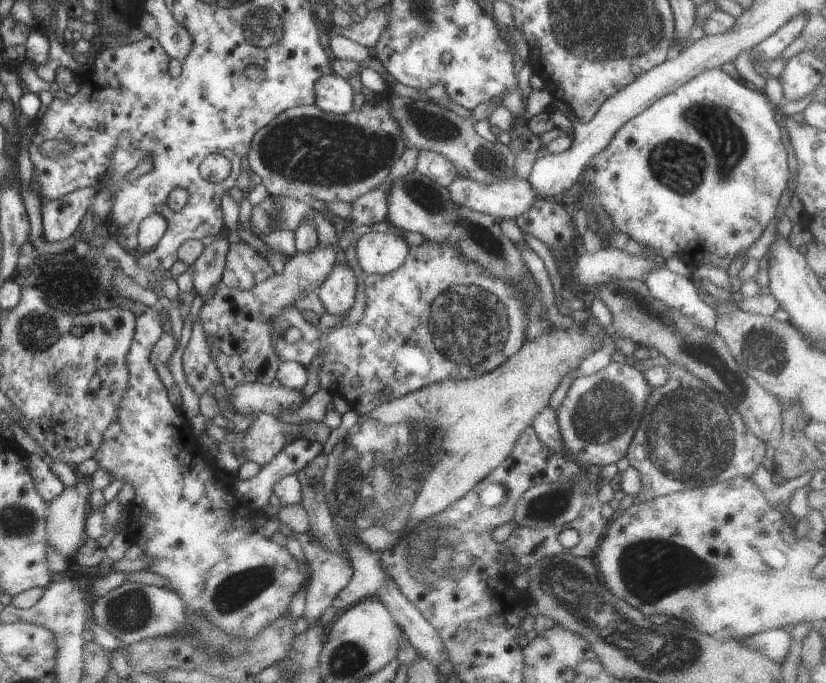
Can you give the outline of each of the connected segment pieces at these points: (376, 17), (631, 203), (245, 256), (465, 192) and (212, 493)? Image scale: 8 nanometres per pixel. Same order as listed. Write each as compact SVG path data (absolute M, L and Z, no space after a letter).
M386 6L367 12L365 17L361 17L360 22L354 22L349 27L342 28L340 25L332 25L331 30L340 36L352 39L354 42L373 49L378 42L381 32L388 26L389 18Z
M720 68L702 71L676 90L655 100L652 106L646 107L646 110L622 125L612 137L610 144L607 144L606 148L596 154L586 165L583 170L583 184L588 187L590 183L595 197L611 216L613 225L618 232L628 234L630 238L650 252L657 252L665 259L676 256L692 269L703 264L728 269L732 260L744 256L746 250L762 236L768 223L774 219L782 190L791 177L788 170L788 153L786 153L784 142L782 142L782 130L774 117L775 112L774 106L760 90L750 89L748 84L745 85L742 81L735 80Z
M243 241L229 243L222 284L247 291L274 275L270 263Z
M458 175L448 186L451 199L459 207L466 207L485 215L492 215L503 218L518 218L531 208L537 198L536 191L529 183L528 179L516 180L511 178L509 181L500 181L491 185L481 181L473 181L465 176Z
M160 306L146 307L137 317L134 340L126 356L129 381L123 394L115 421L105 430L103 443L93 458L100 461L100 467L113 474L114 479L122 479L134 485L135 496L130 501L132 524L144 524L138 530L138 538L146 538L144 558L156 558L148 571L160 574L169 580L168 588L180 593L186 609L194 609L216 625L223 633L249 639L269 622L275 621L289 608L290 601L304 582L309 582L309 565L300 564L286 547L272 539L260 536L253 526L253 520L262 514L266 506L274 501L273 486L283 476L296 474L303 466L322 453L323 444L301 436L284 448L251 479L239 479L236 474L218 470L208 464L202 447L193 437L195 424L183 412L174 408L168 399L168 388L160 381L158 370L149 361L150 351L163 333Z

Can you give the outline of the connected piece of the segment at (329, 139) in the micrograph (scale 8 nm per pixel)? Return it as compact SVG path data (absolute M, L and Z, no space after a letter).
M382 92L382 94L375 94L375 103L365 102L362 108L358 109L352 107L347 113L343 115L334 114L331 112L323 111L319 106L315 104L300 105L290 107L283 110L277 117L274 117L266 126L256 131L256 134L252 137L251 147L247 157L249 159L249 170L256 172L259 178L262 178L262 184L268 189L270 196L288 197L299 201L311 201L322 200L322 202L350 202L360 198L364 193L369 190L375 189L380 186L390 174L392 165L399 156L406 150L407 146L403 137L402 129L397 125L397 122L391 117L391 106L389 100L391 92Z

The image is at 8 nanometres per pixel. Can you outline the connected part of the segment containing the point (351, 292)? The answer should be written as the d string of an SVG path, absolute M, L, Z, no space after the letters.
M347 262L344 265L336 264L316 292L328 314L332 316L347 314L354 304L356 292L354 271Z

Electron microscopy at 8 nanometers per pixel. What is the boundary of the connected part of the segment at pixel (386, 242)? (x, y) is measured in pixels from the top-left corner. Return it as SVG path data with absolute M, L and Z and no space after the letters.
M378 231L361 236L355 247L358 264L366 275L391 273L405 261L410 248L401 233Z

